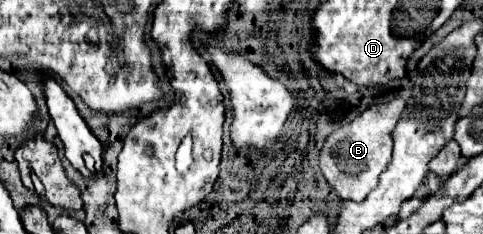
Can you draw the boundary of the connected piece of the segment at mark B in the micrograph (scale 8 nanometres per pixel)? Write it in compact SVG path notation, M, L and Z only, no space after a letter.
M397 98L387 104L369 106L351 124L335 130L325 140L319 156L319 166L327 182L337 190L343 200L363 202L365 196L377 186L377 178L387 168L393 152L393 130L405 110L405 100Z

